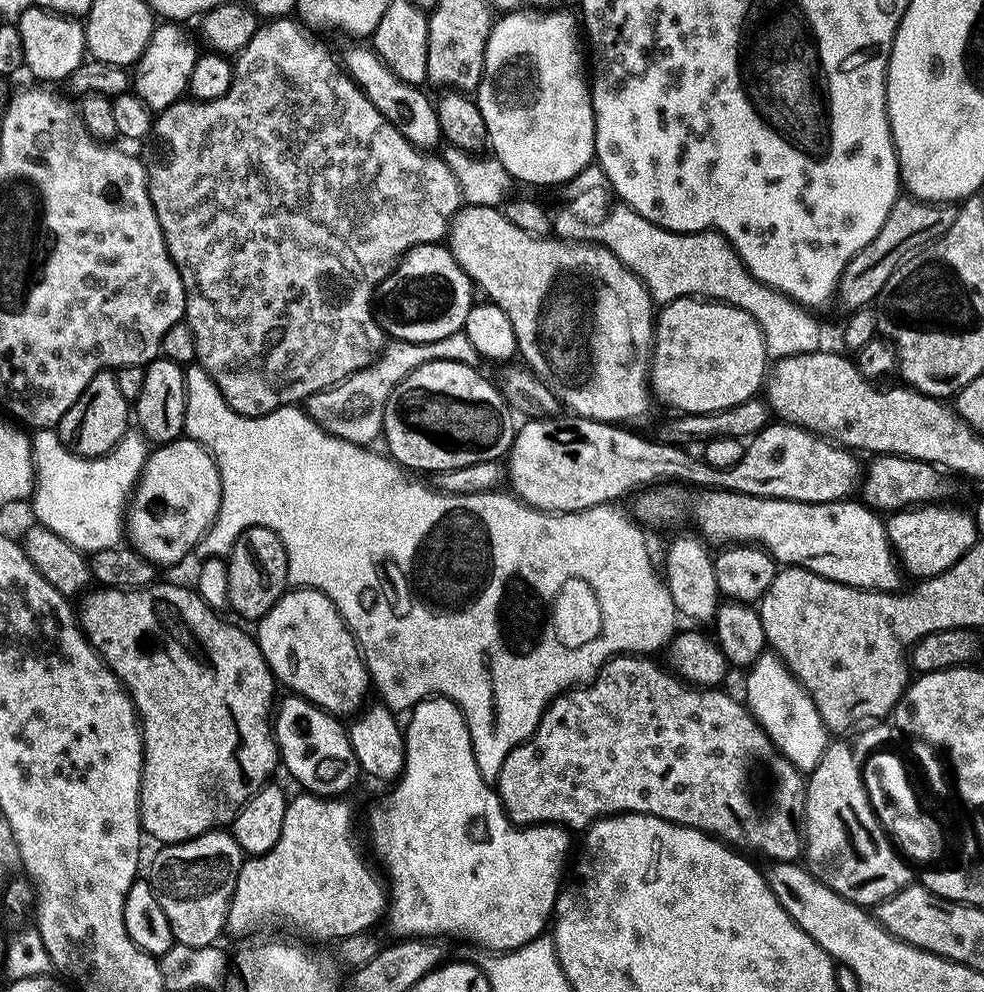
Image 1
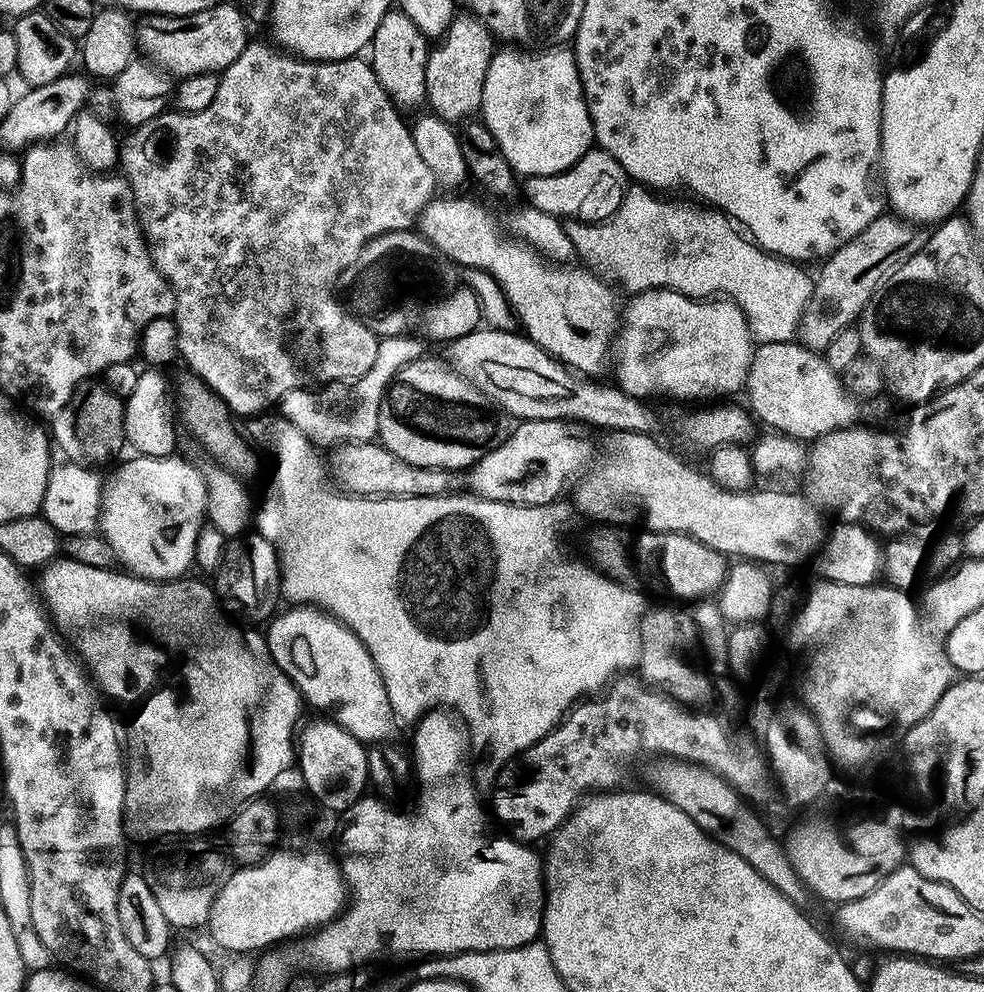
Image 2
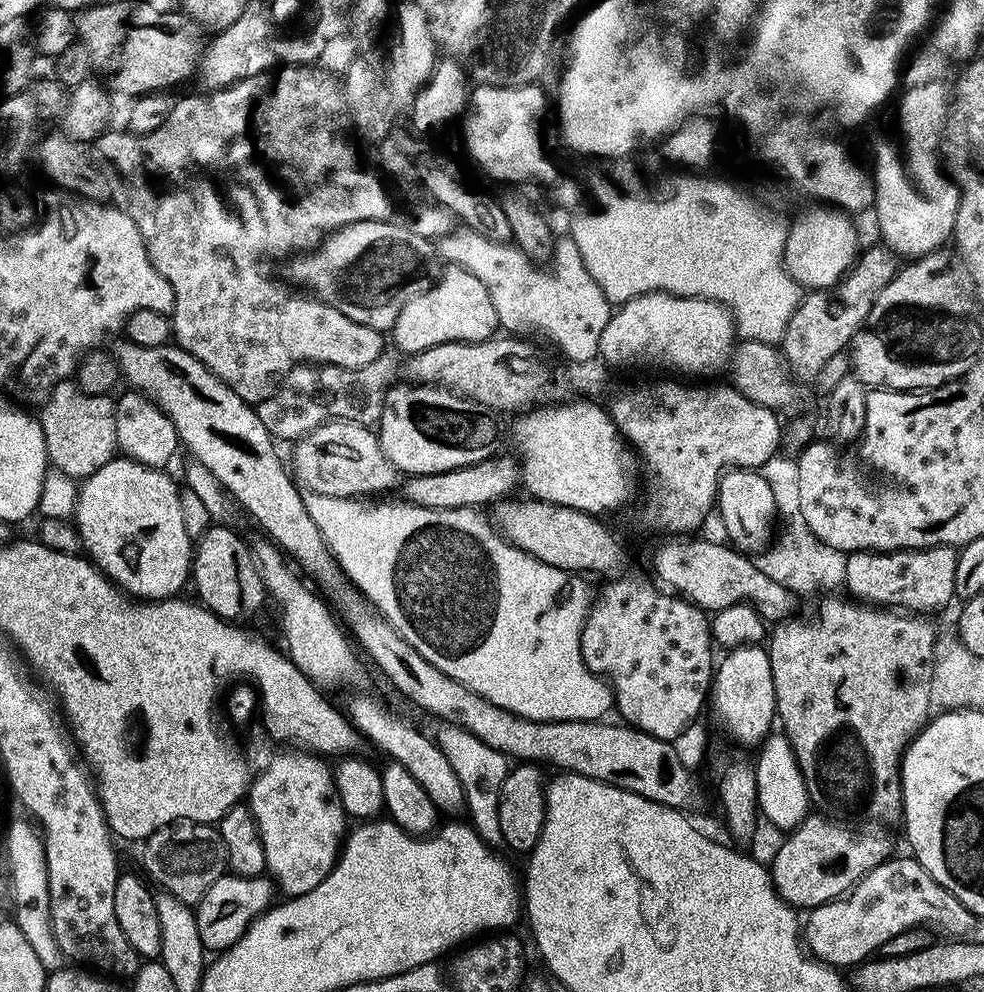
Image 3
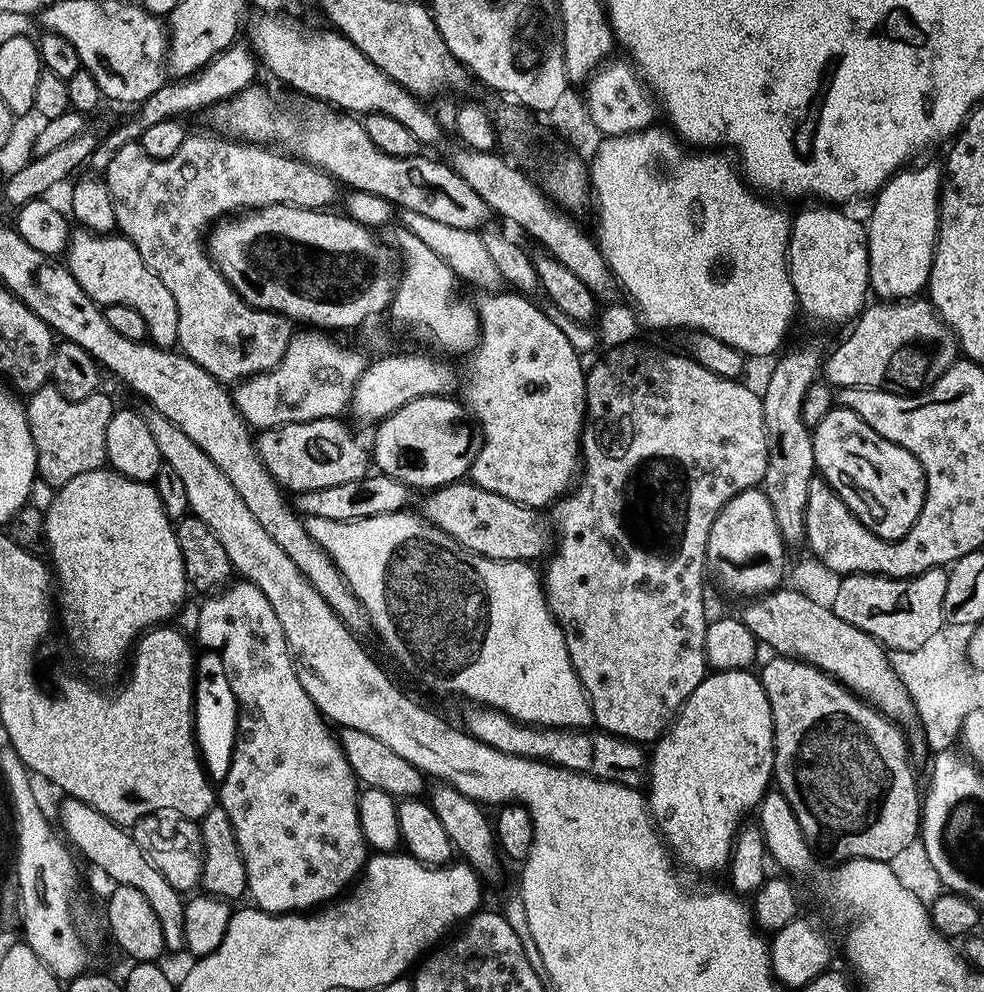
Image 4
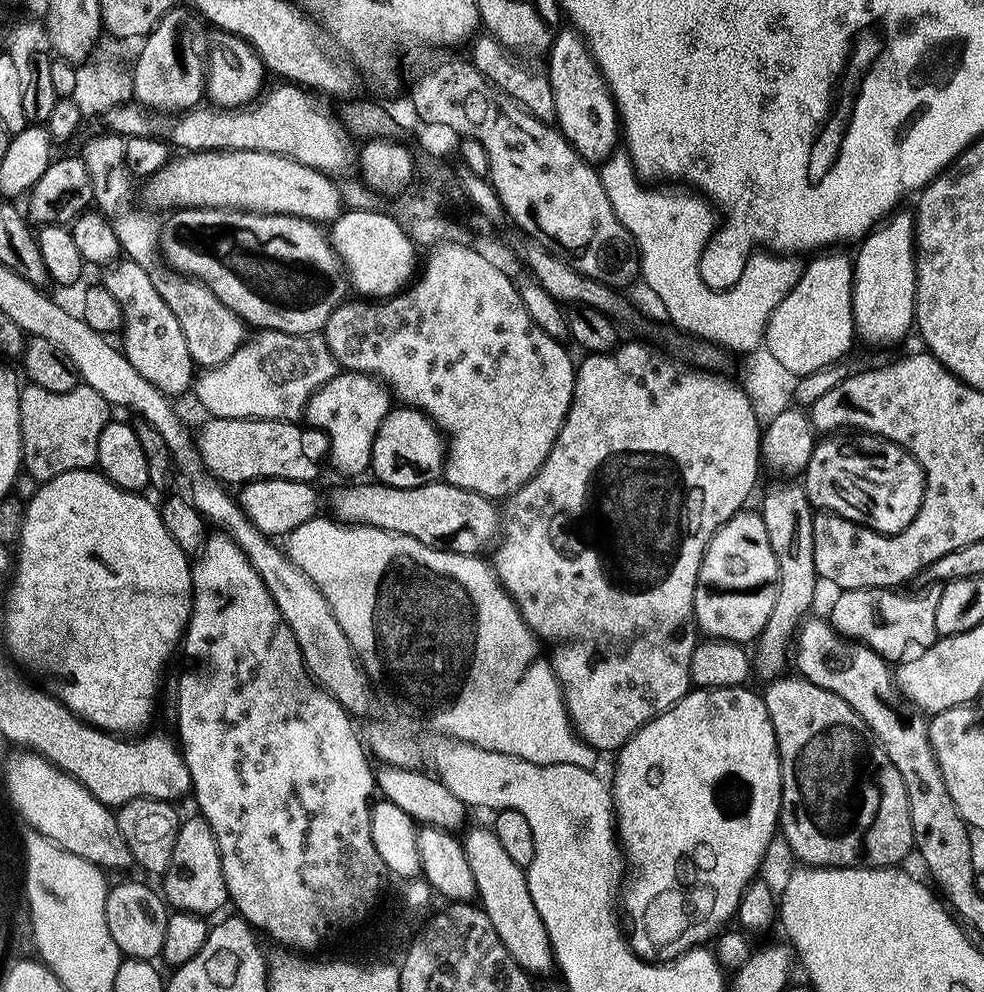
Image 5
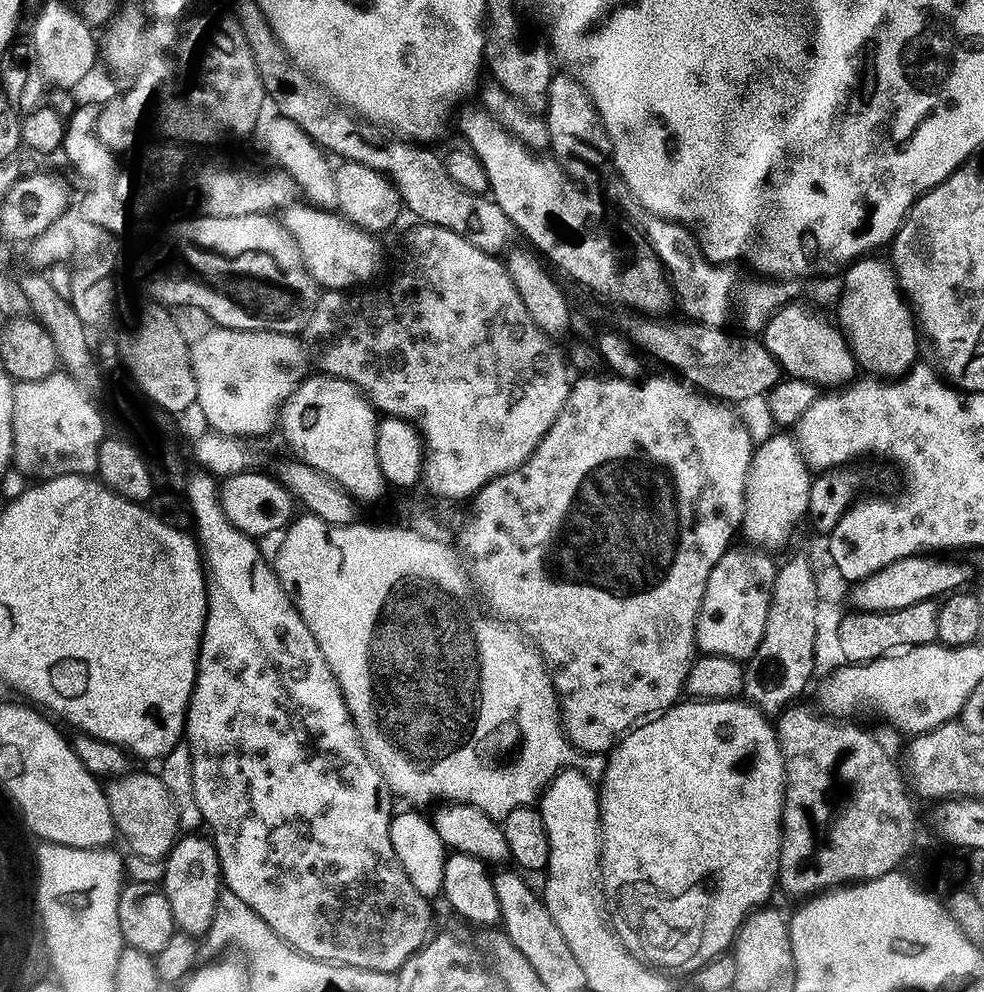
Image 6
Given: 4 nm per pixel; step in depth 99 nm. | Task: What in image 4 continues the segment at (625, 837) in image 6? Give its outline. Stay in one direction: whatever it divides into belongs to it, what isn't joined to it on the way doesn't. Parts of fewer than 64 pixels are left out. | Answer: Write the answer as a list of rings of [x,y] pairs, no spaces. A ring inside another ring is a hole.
[[[752,670],[705,675],[653,748],[646,764],[646,803],[665,845],[679,863],[681,860],[696,872],[725,871],[732,859],[736,834],[749,819],[748,811],[759,809],[774,780],[772,715],[759,675]]]

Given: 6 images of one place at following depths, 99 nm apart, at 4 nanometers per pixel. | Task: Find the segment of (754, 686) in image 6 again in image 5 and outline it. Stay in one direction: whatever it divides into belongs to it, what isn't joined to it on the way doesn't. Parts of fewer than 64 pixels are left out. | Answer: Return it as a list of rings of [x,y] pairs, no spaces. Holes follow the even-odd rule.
[[[800,482],[774,485],[764,496],[762,515],[766,522],[766,534],[770,534],[770,546],[774,546],[774,558],[778,558],[780,577],[774,610],[770,610],[770,618],[760,632],[756,652],[754,648],[754,672],[764,682],[771,682],[785,675],[787,668],[784,667],[790,664],[790,641],[812,607],[817,579],[814,566],[814,538],[817,533],[812,529],[814,509]]]

